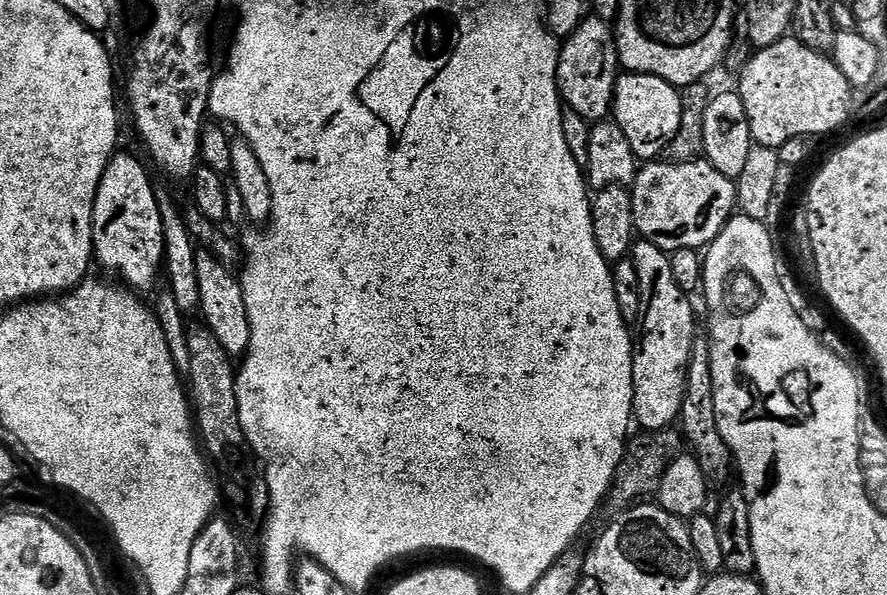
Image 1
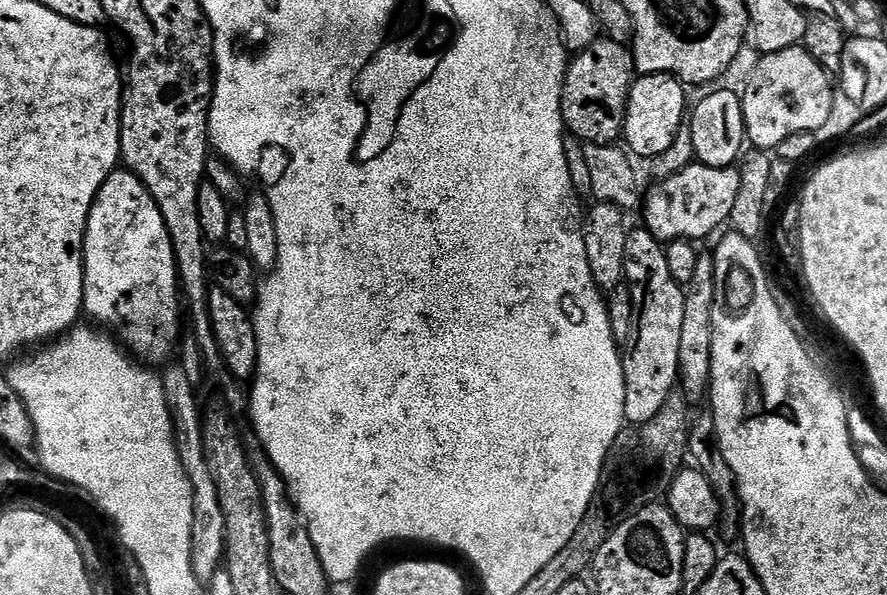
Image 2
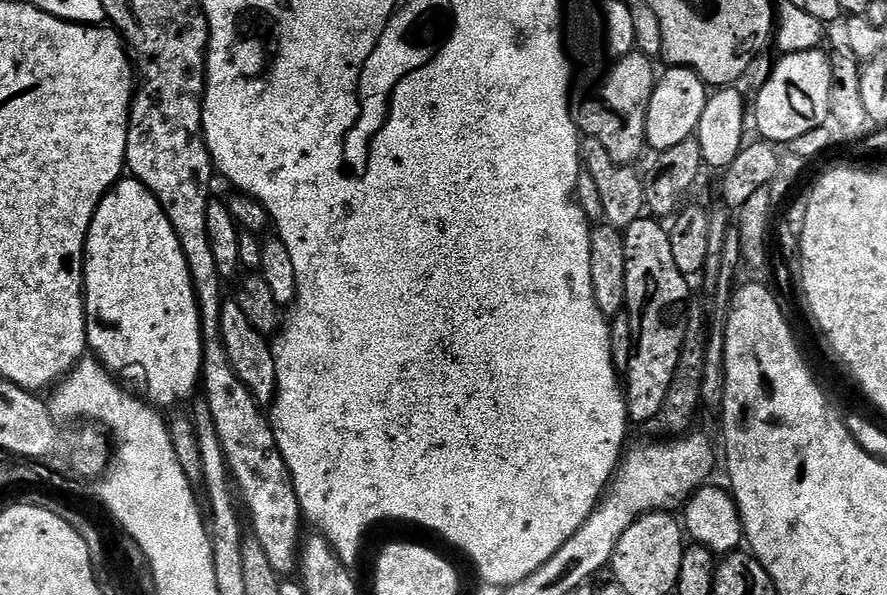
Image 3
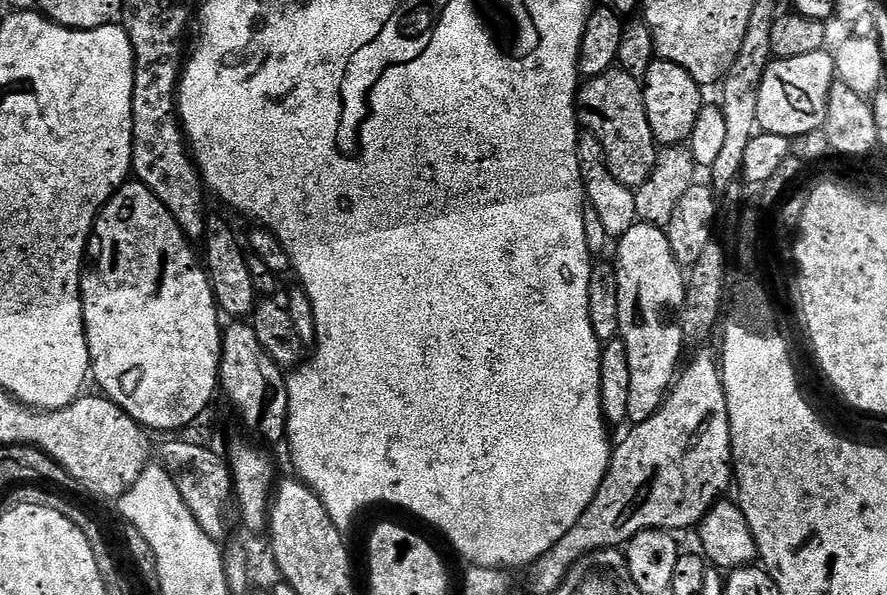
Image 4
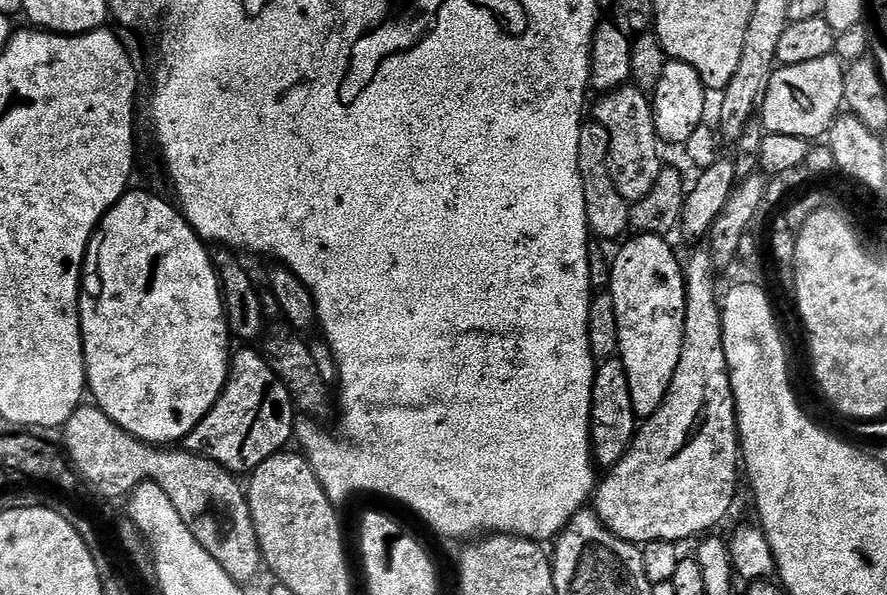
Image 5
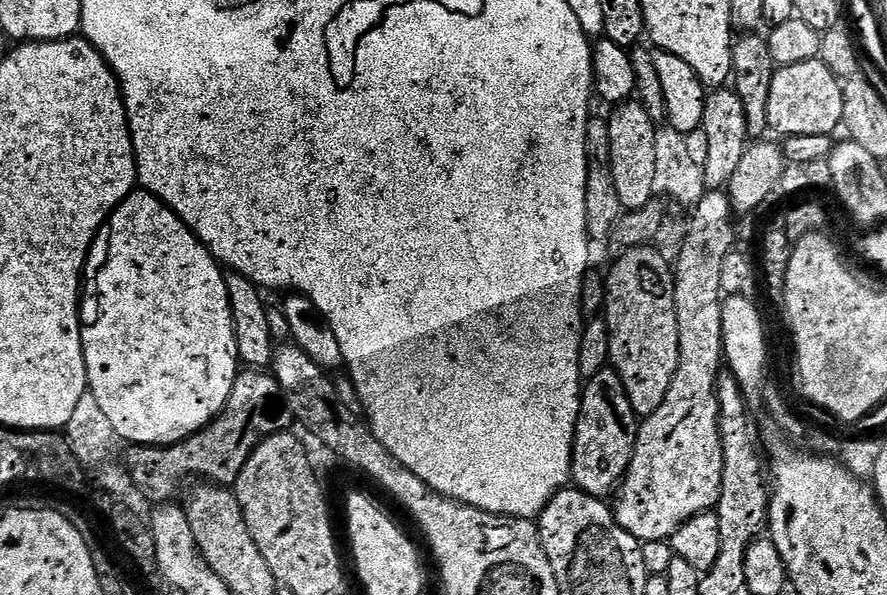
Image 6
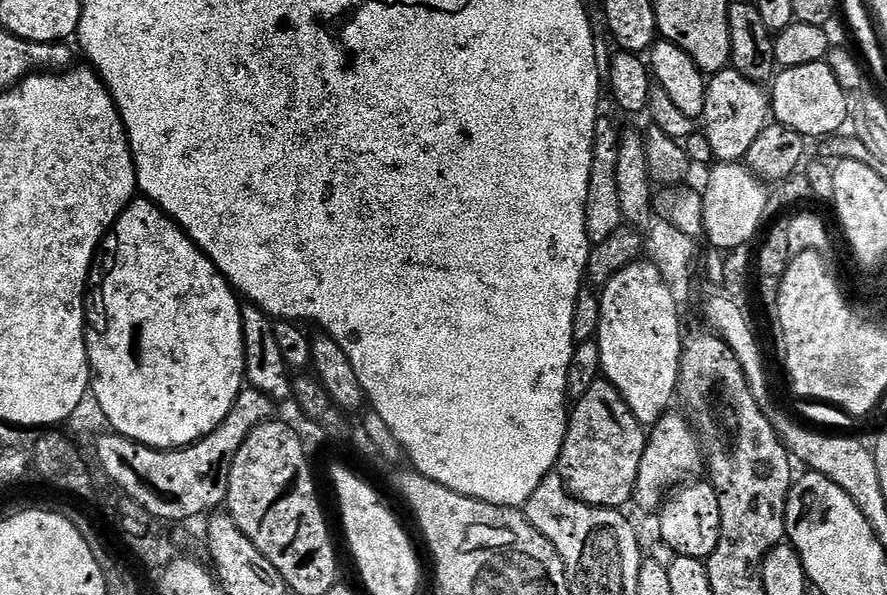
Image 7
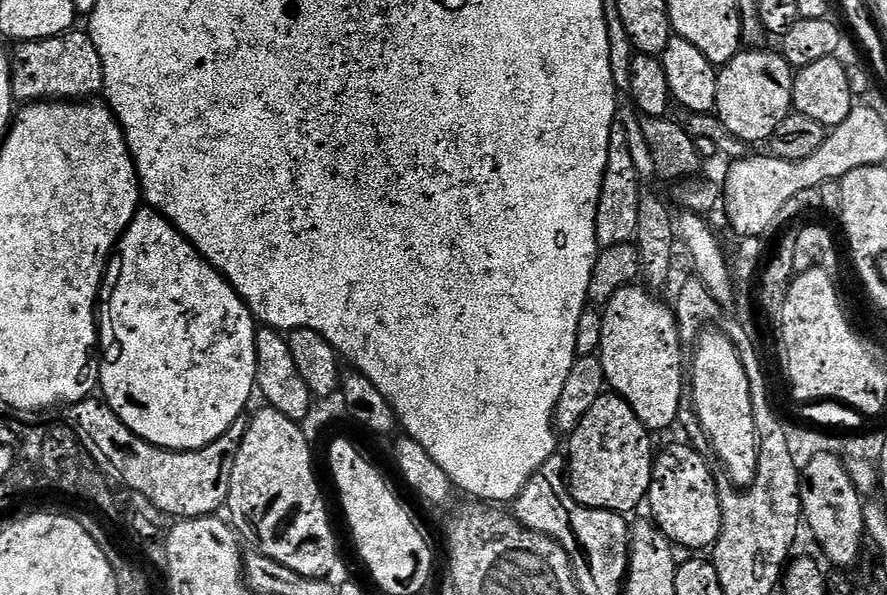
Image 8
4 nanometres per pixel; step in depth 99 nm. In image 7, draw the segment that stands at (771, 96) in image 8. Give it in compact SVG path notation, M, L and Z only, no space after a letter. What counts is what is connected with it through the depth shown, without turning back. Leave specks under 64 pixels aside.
M731 66L715 73L707 81L707 85L706 102L704 103L702 117L702 133L710 142L715 161L719 163L741 163L747 157L750 146L754 146L754 138L758 138L758 134L762 134L762 130L770 123L769 93L759 83L744 78Z

